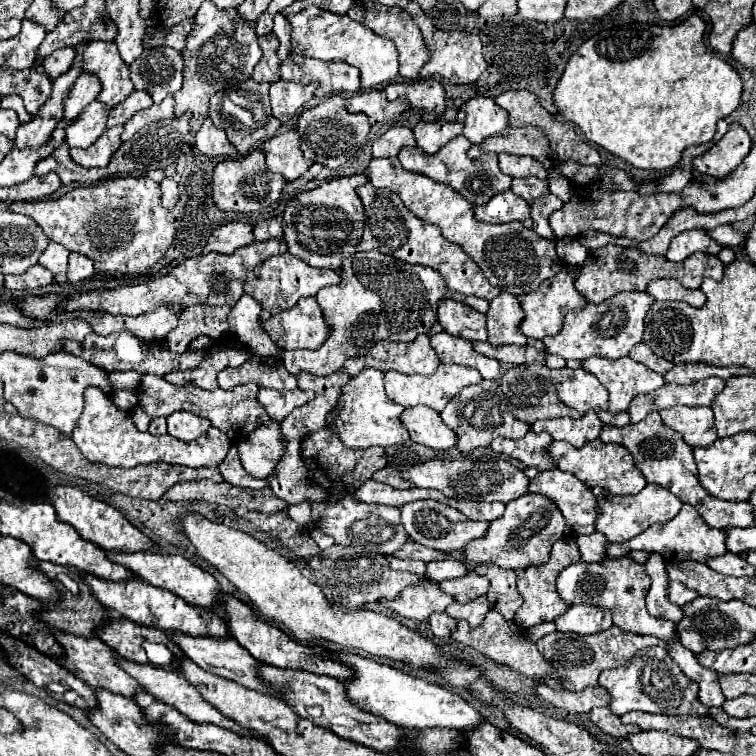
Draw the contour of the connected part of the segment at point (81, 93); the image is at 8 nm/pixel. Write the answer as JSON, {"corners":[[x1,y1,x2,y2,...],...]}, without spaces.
{"corners":[[80,74,64,100,64,118,76,118,100,92,100,80,94,74]]}

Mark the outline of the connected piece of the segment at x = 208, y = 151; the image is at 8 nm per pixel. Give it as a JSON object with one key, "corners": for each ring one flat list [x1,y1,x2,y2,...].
{"corners":[[206,118,202,128,196,132,196,148,206,156,234,156,236,148,230,146,224,130,212,126,212,120]]}

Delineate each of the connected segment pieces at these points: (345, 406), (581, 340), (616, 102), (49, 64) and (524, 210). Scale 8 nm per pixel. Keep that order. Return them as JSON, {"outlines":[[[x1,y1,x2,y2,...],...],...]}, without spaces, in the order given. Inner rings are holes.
{"outlines":[[[366,368,358,376,352,376,340,392,340,400,334,410,326,416,326,426,346,444,348,448,372,448,372,446,396,446,408,440,408,432,400,422,404,408,394,404,384,392,384,372]],[[620,292,600,304,586,304,582,310,576,312,568,312,562,324,562,330,552,336,552,338,544,338,546,344,546,352,550,354,558,354,566,360,584,360,590,356,604,356,604,358,622,358,628,356,628,352,642,340,642,332,644,332,644,316,650,310,650,306,654,304,654,298,646,292]],[[696,14,676,26,654,24,624,24,604,30,588,38,568,60,562,78,554,90,554,106,574,122,588,142,608,150,628,164,644,170,668,170,680,160,682,150,710,142,716,132,716,122,736,110,742,92,738,72,704,48,704,20]],[[64,48,64,50,56,50,54,54,50,54,42,66,48,78,56,80,72,66,72,60,74,60,74,48]],[[510,190,496,194,488,204,474,208,474,218,482,222,512,222,526,220,530,216,530,206]]]}

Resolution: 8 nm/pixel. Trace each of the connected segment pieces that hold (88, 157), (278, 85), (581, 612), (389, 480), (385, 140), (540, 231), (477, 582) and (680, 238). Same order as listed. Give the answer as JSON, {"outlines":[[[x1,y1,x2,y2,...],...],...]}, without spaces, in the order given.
{"outlines":[[[122,126,106,128,104,134,88,148,70,148,70,156,74,162,78,162,84,168,96,168,96,166,106,166,108,158,114,154,114,150,122,144,120,140]],[[278,80,270,86,270,102,272,114,282,122,288,124,290,118,304,108,304,104,314,96,316,84,296,84]],[[570,606,566,614,554,620,556,630,576,632,576,634,598,634,612,628,610,612,598,606]],[[386,466,386,468,380,470,380,472,376,472,376,474,372,476,372,480,376,480,376,482,384,482,384,484,390,484,392,488,400,488,400,490,406,490,406,488,412,486,408,480,404,480,404,478,400,476,398,470,394,470,394,468,390,468,390,466]],[[396,126,396,128,390,128,386,134,382,134,378,140,374,140,372,156,374,158,394,158,398,150,404,146,416,146,414,134,406,126]],[[548,194,544,198,538,198,534,204,532,204,532,220,534,220,534,232,550,242,556,242,558,238,554,236,550,224,548,224,548,218,554,210,560,210,562,208,562,202,560,198,556,198,554,194]],[[468,572,462,578,440,582,440,588,444,592,448,592,450,596,454,596,456,602,460,602,460,604,466,604,466,602,486,594,488,586,490,586,490,580,486,576,476,574,476,572]],[[688,230,678,234,668,248,666,258,674,262,682,262,692,252,706,252,706,254,718,254,722,250,722,244,712,240,706,230]]]}

